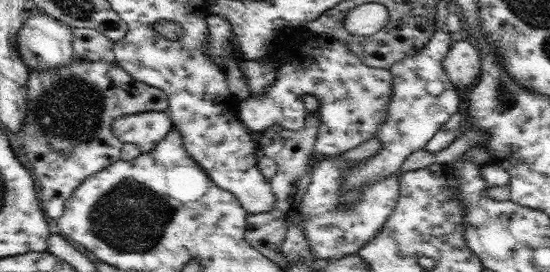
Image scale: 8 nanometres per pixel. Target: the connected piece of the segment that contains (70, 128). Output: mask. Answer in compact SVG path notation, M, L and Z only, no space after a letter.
M73 29L74 63L70 67L30 71L26 120L22 126L24 150L34 176L40 182L40 201L49 219L57 221L64 214L66 201L73 196L74 190L85 178L120 160L120 150L124 143L113 134L113 122L116 118L138 112L167 112L167 94L127 74L114 56L113 44L98 30Z

